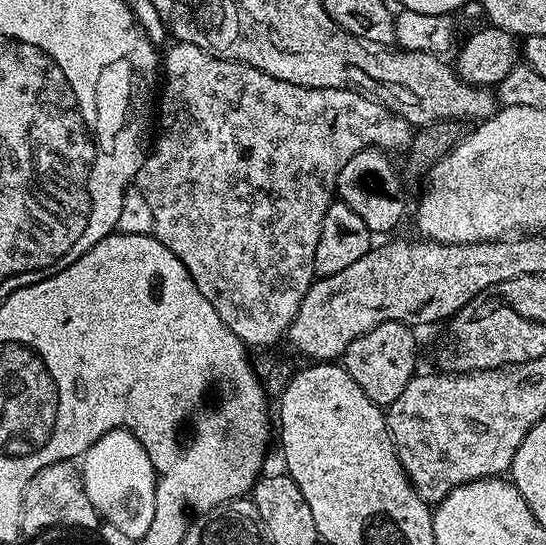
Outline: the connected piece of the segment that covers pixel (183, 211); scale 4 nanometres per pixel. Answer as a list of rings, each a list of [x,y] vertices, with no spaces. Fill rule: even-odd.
[[[177,42],[163,54],[163,85],[159,90],[159,129],[145,163],[137,173],[135,186],[141,191],[143,200],[147,200],[147,208],[151,208],[153,234],[163,245],[171,248],[171,252],[175,252],[179,260],[183,260],[183,268],[191,272],[191,280],[195,280],[199,292],[203,292],[211,308],[219,312],[219,320],[223,320],[223,324],[227,324],[227,328],[231,328],[231,332],[235,332],[235,336],[239,336],[239,340],[243,340],[246,347],[269,346],[280,338],[282,341],[288,335],[289,326],[303,304],[303,296],[307,296],[309,285],[315,280],[315,244],[319,244],[323,216],[327,216],[327,208],[335,200],[337,177],[343,164],[347,164],[347,160],[351,160],[355,152],[366,150],[368,146],[375,146],[378,150],[386,152],[404,151],[413,141],[414,133],[414,127],[410,126],[407,120],[403,120],[403,116],[391,112],[383,103],[361,93],[360,90],[307,88],[299,84],[287,84],[287,80],[275,80],[275,76],[259,68],[251,68],[242,62],[228,62],[203,52],[203,48],[195,48],[195,44]]]

